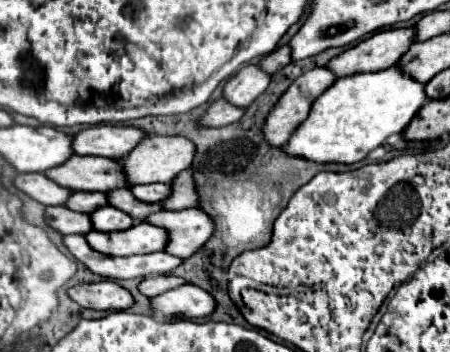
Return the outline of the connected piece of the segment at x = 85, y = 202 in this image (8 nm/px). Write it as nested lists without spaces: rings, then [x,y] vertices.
[[[73,192],[63,206],[73,210],[73,212],[91,214],[97,208],[107,206],[107,204],[105,204],[105,194],[103,192]]]

